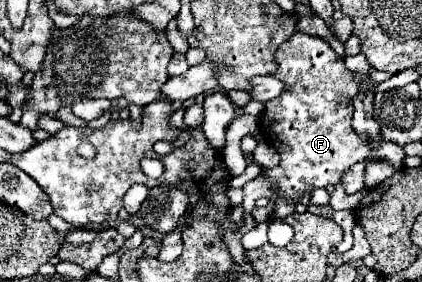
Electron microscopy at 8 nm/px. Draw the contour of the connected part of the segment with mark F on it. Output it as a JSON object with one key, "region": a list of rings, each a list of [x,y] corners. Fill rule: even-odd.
{"region":[[[297,32],[277,48],[275,64],[275,78],[279,78],[285,88],[279,98],[265,104],[265,112],[261,116],[261,136],[277,148],[281,162],[269,170],[263,170],[261,176],[243,186],[245,214],[251,214],[257,198],[269,198],[273,202],[277,196],[289,196],[299,200],[313,188],[337,184],[343,172],[347,172],[355,162],[381,160],[393,166],[403,164],[405,152],[395,142],[389,142],[383,136],[369,140],[355,134],[351,126],[353,108],[341,106],[339,98],[355,96],[359,92],[359,84],[355,84],[345,62],[335,54],[329,42]],[[275,184],[279,190],[271,190]]]}

